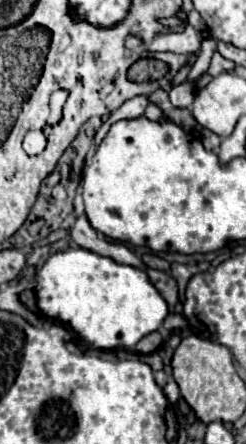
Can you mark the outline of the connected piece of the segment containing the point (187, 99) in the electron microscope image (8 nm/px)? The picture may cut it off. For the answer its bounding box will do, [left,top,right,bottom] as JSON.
[169,83,197,109]

